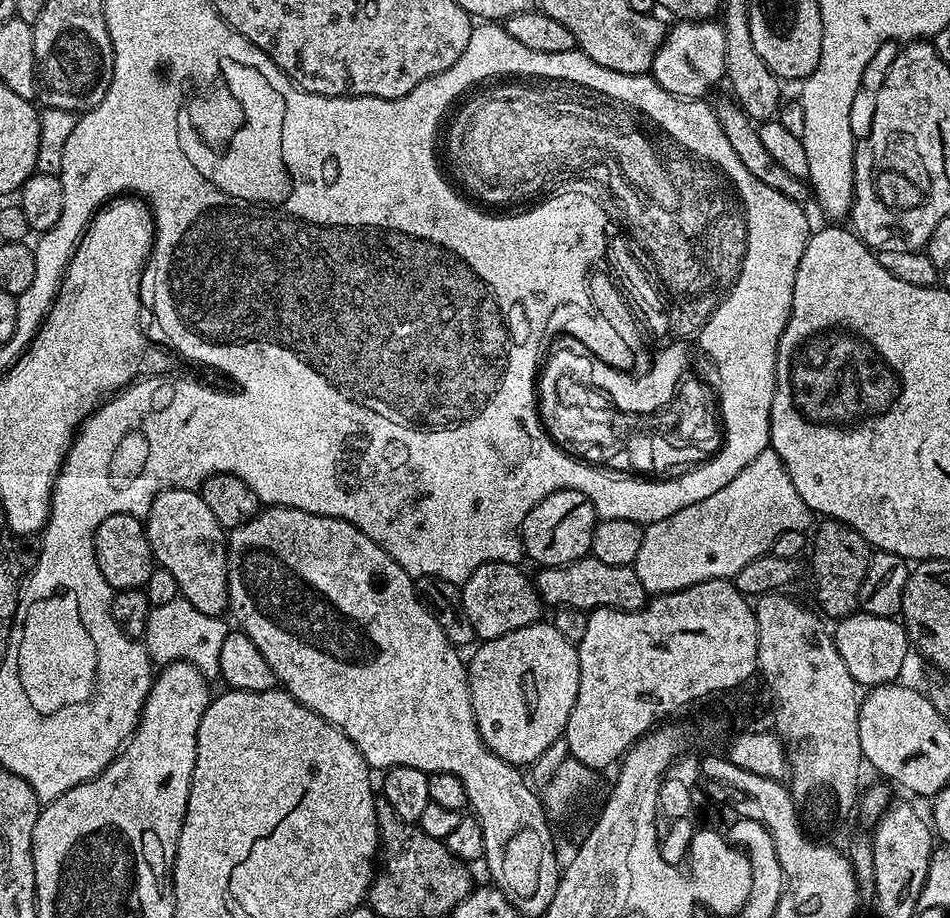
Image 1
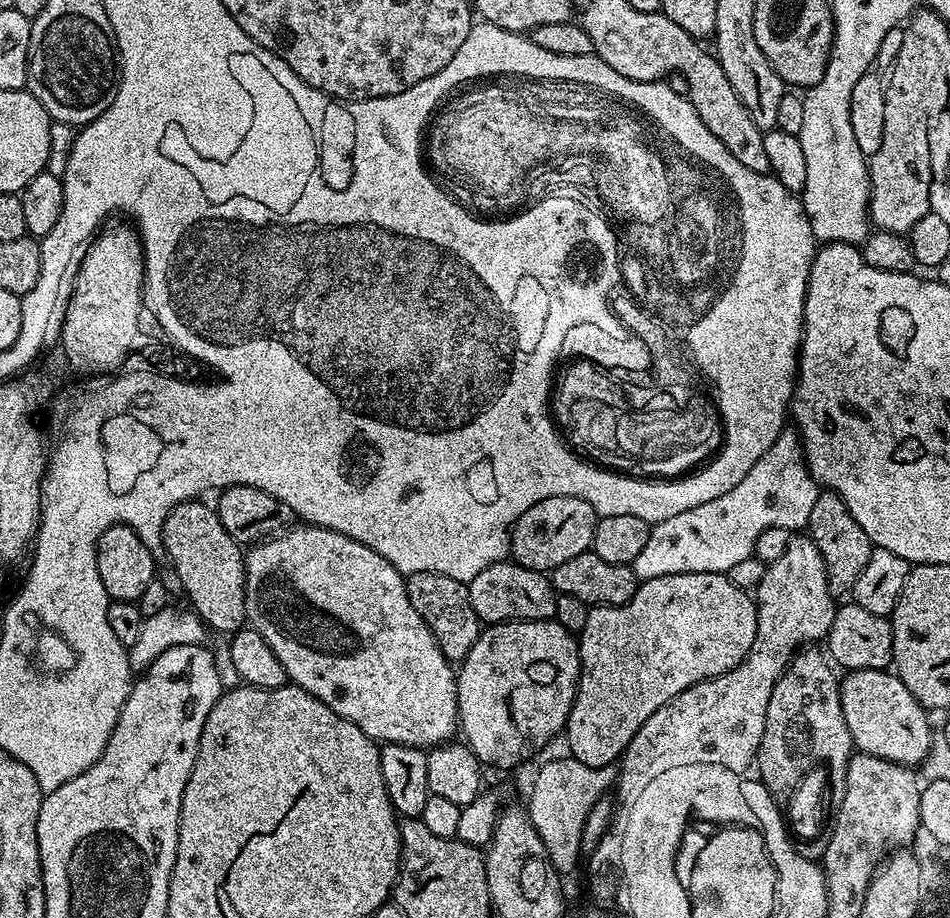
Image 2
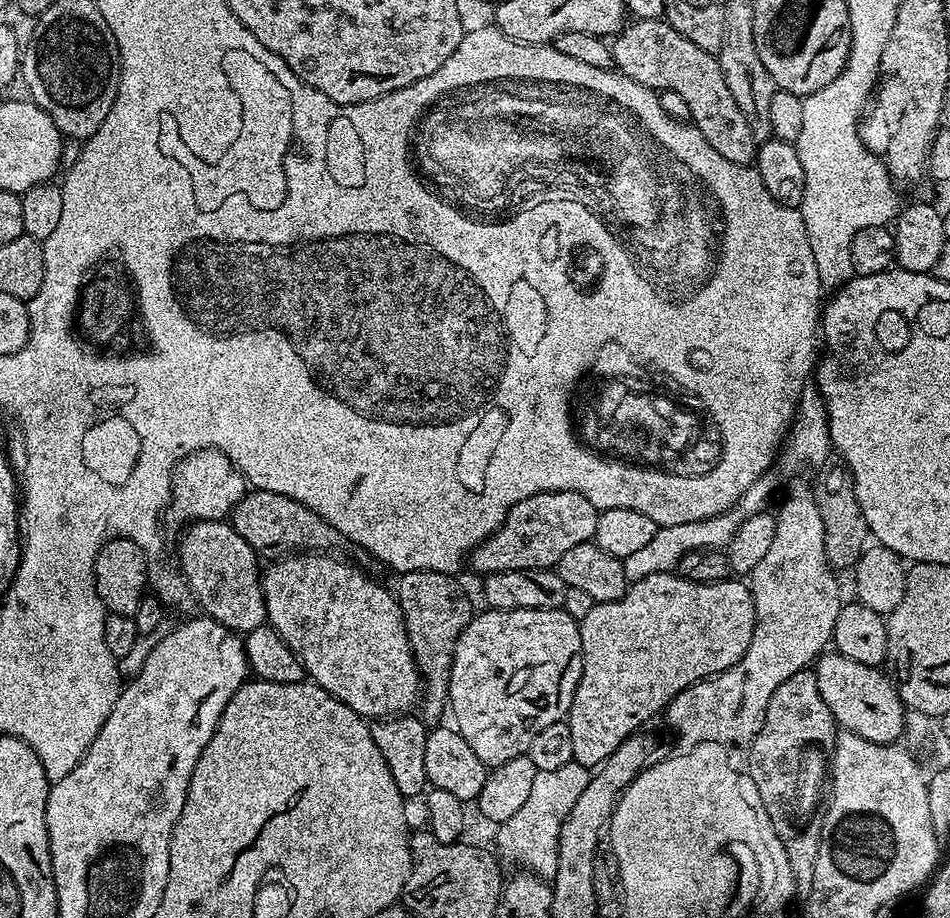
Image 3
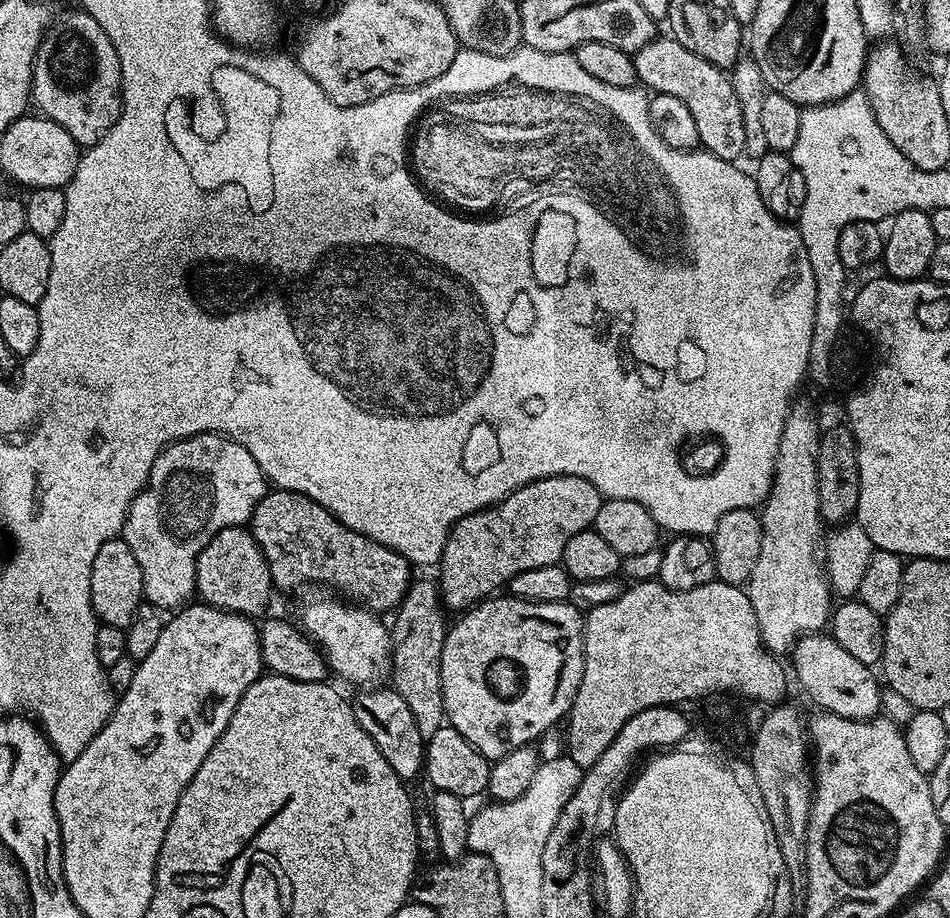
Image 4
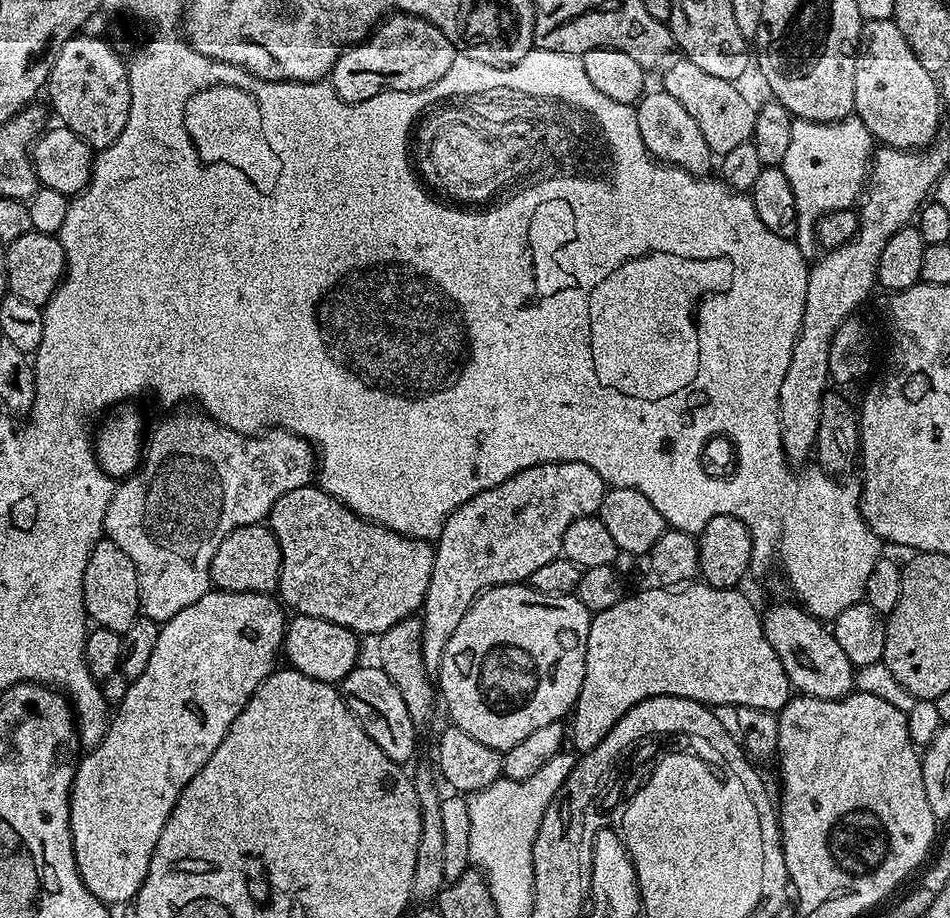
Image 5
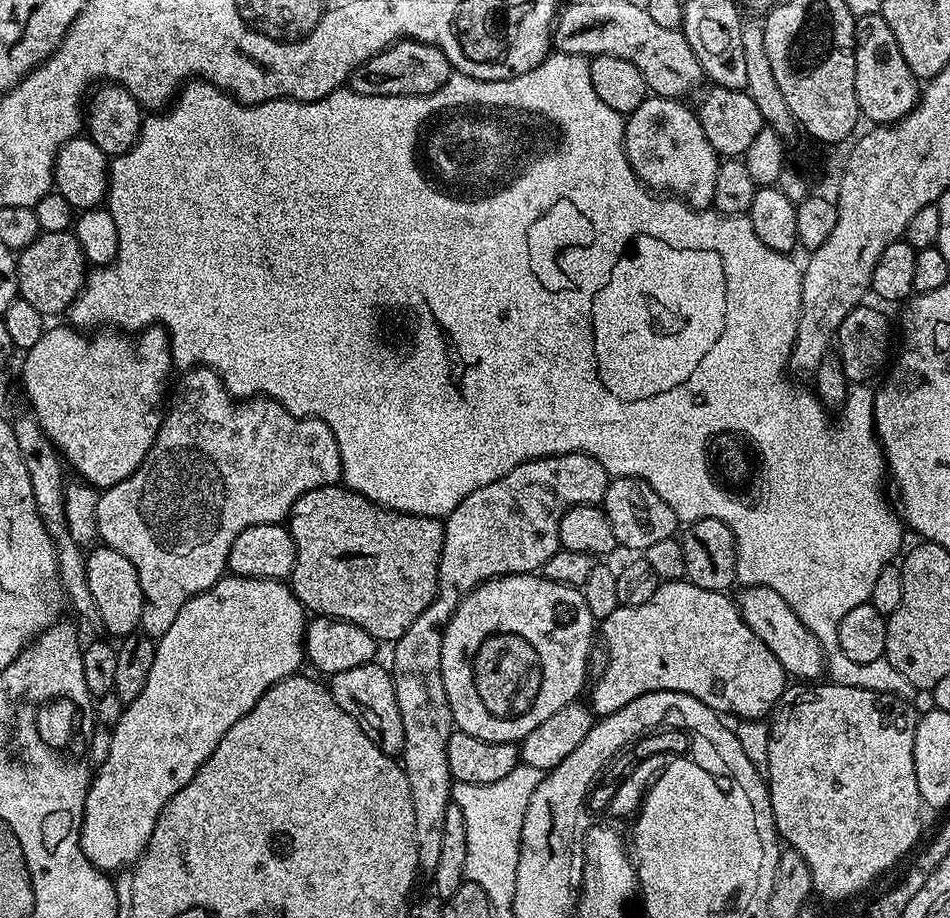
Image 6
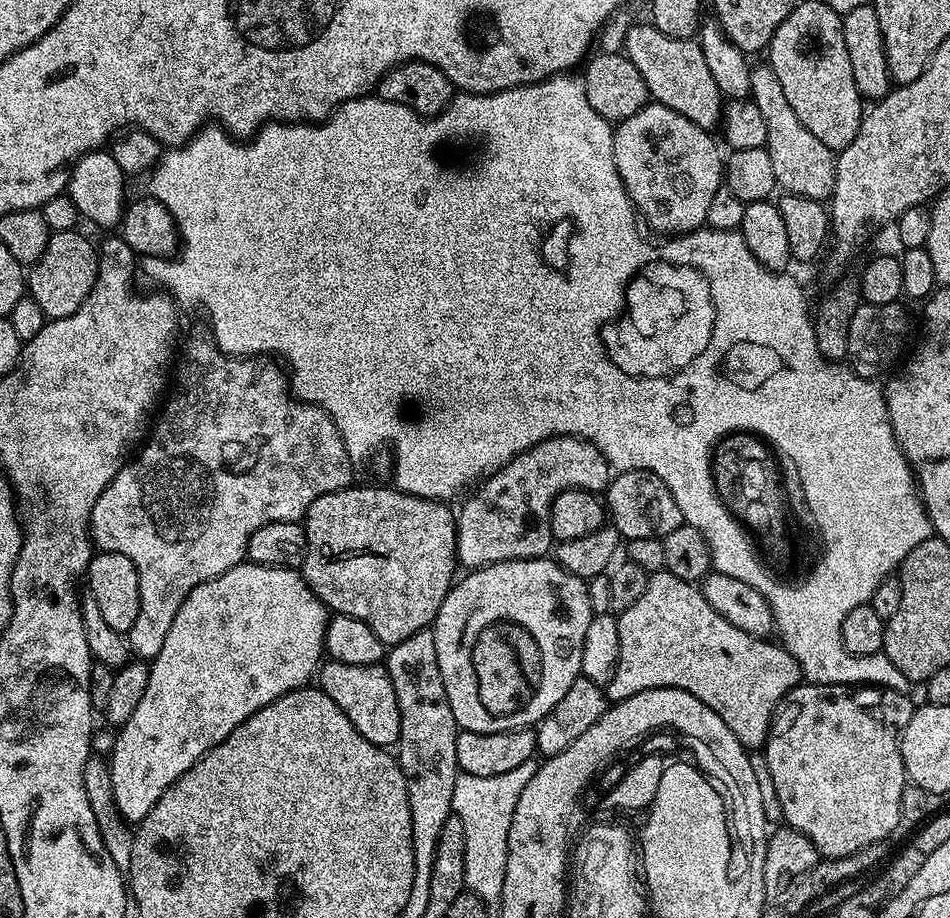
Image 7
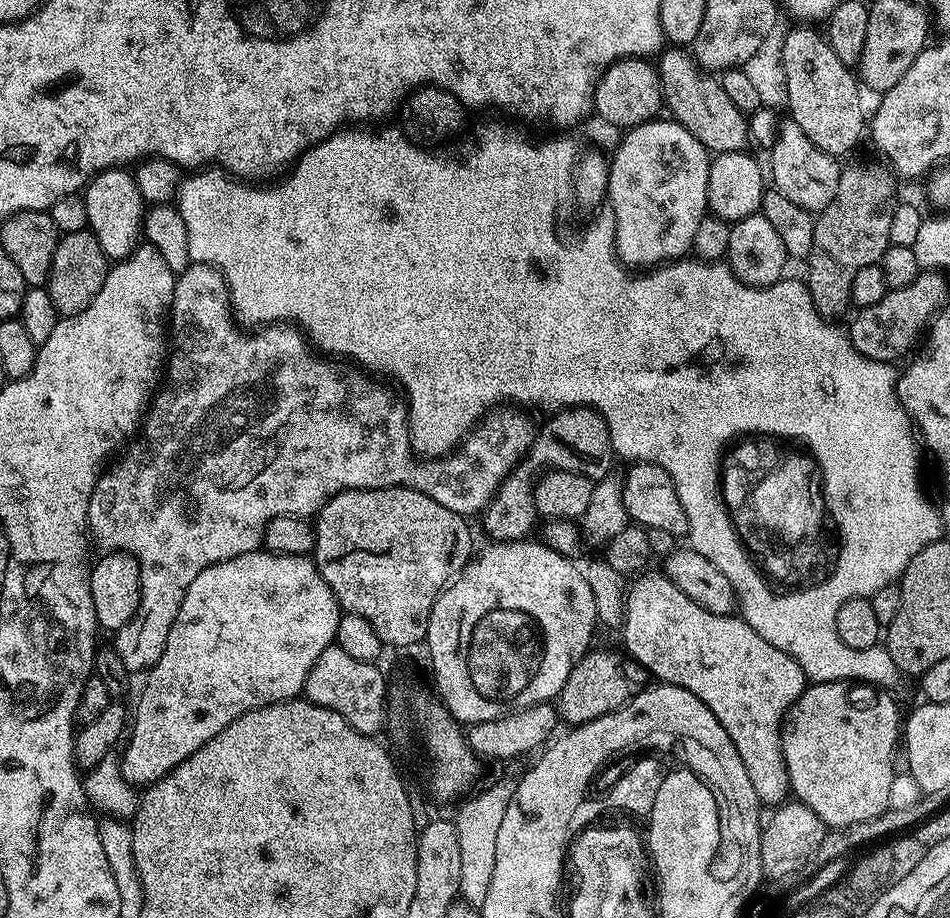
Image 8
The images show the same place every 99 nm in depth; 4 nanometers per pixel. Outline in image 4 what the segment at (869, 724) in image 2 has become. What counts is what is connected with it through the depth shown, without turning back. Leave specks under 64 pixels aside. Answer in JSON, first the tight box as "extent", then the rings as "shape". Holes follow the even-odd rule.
{"extent":[790,631,882,720],"shape":[[[823,631],[814,632],[811,636],[802,636],[799,640],[796,641],[796,645],[792,647],[790,653],[790,659],[792,659],[792,668],[796,671],[796,680],[798,683],[804,687],[804,692],[809,696],[810,699],[813,700],[817,705],[815,706],[817,709],[823,710],[825,712],[833,712],[834,714],[838,714],[842,718],[850,718],[851,720],[871,720],[873,717],[877,715],[881,711],[880,707],[880,694],[882,691],[881,685],[878,683],[876,685],[876,680],[872,677],[873,669],[869,667],[867,664],[863,664],[862,662],[858,662],[858,658],[853,658],[847,650],[842,650],[842,646],[838,646],[838,642],[833,638],[830,634],[825,634]]]}

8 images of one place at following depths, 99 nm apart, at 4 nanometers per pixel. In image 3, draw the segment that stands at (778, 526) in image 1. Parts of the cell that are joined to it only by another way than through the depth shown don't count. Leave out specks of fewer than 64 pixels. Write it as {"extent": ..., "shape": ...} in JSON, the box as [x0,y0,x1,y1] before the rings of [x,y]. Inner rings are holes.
{"extent":[623,382,832,582],"shape":[[[809,382],[804,385],[802,394],[798,398],[796,412],[792,415],[792,427],[788,429],[788,435],[772,467],[752,483],[750,490],[746,490],[742,494],[736,507],[709,520],[682,522],[678,526],[666,526],[665,528],[657,527],[654,538],[650,538],[649,544],[644,549],[636,551],[635,554],[630,554],[623,561],[626,578],[631,582],[646,578],[650,574],[673,571],[687,552],[727,549],[738,526],[746,517],[765,511],[769,507],[768,499],[780,487],[783,489],[789,481],[796,478],[791,478],[791,476],[796,476],[799,472],[806,471],[807,468],[809,470],[821,468],[824,461],[829,459],[831,448],[832,440],[828,437],[828,411],[824,405],[824,395],[815,383]]]}

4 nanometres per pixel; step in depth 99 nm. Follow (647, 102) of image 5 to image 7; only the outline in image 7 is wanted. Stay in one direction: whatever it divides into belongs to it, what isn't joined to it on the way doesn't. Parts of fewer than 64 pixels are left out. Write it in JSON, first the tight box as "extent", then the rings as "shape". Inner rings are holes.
{"extent":[612,102,726,234],"shape":[[[655,102],[646,104],[638,114],[632,115],[627,120],[619,121],[619,123],[615,125],[612,134],[612,157],[616,163],[616,169],[624,183],[626,194],[631,198],[632,205],[634,205],[637,210],[639,219],[643,221],[643,223],[645,220],[654,231],[664,232],[660,234],[683,234],[685,232],[695,232],[696,229],[703,228],[707,225],[706,210],[710,210],[710,201],[714,199],[714,194],[722,187],[722,181],[726,176],[726,164],[722,156],[720,160],[721,145],[718,143],[718,140],[718,145],[716,145],[716,140],[712,135],[713,133],[709,131],[709,129],[700,128],[694,122],[690,122],[688,118],[684,118],[682,114],[678,114],[677,111],[670,110],[669,107],[662,106]]]}

